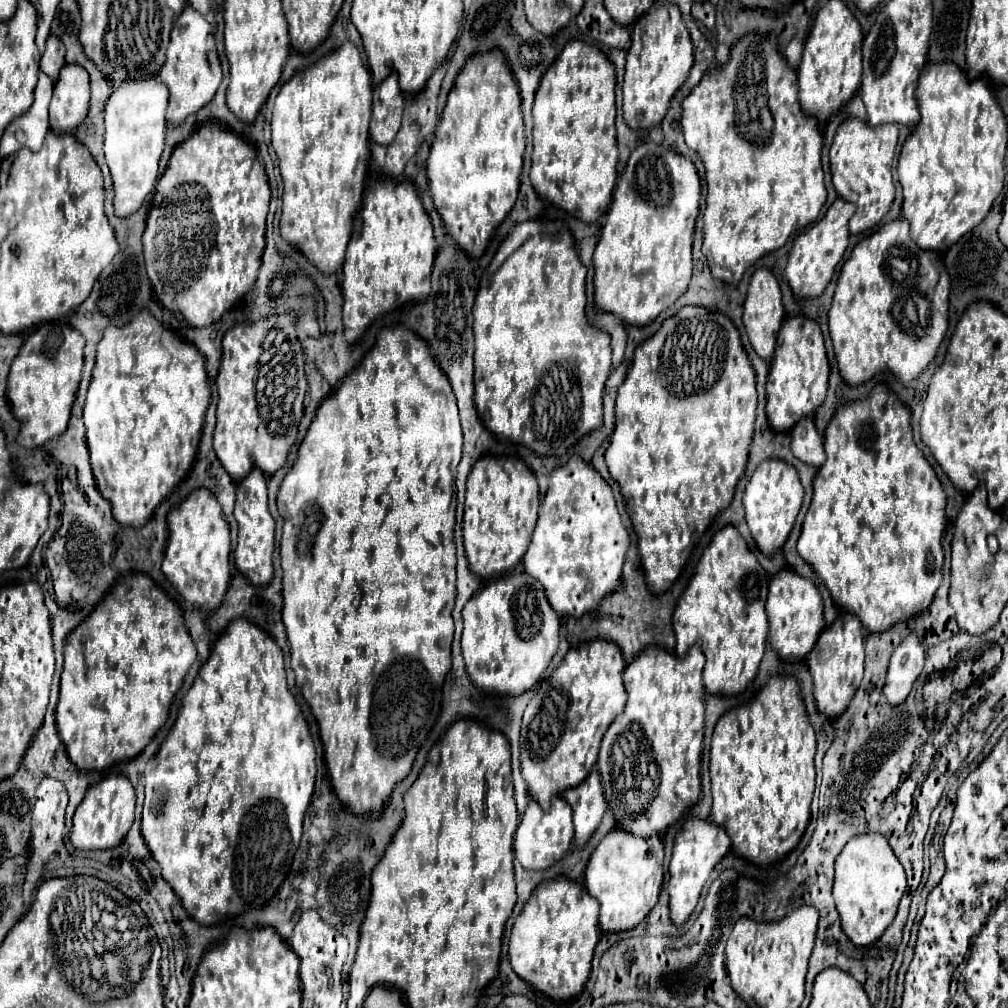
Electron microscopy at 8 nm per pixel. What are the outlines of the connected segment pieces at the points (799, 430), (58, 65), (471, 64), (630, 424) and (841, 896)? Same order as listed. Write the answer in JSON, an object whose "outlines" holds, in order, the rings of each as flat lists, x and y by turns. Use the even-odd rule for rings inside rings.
{"outlines":[[[802,419,794,431,790,431,792,437,792,453,806,465,820,467,826,459,824,455,824,439,814,427,814,419]],[[50,35,46,41,46,51,44,51,42,61,40,61,40,69,56,81,64,63,66,63,64,61,64,43,60,37]],[[502,51,468,57,448,93,442,121,434,131,428,181,448,235,472,257,484,253,494,229,514,207,524,147,524,115,518,83,514,83]],[[696,305,682,307,674,317,670,317,662,323,662,327,658,329,658,333,652,339,648,339,646,343,642,343,638,347,632,367,626,375,626,381,618,389,616,427,612,433,610,447,606,451,606,465,612,473,612,477,620,483,620,489,622,489,622,495,626,501,626,511,628,511,634,531,638,535,638,551,640,551,640,559,642,559,642,567,646,571,648,585,654,593,662,593,662,591,666,591,666,587,670,587,670,583,674,583,674,579,680,575,682,565,688,561,698,537,710,525,712,517,730,505,732,495,734,495,734,487,746,467,748,449,750,449,752,433,754,433,754,419,756,419,756,373,754,373,754,369,748,361,748,355,742,347,738,329,734,327,734,323,726,315,722,315,718,311,704,309,704,307,696,307]],[[866,833,866,835,856,835,854,839,850,839,844,845,844,851,838,855,838,859,834,863,834,871,836,871,836,877,834,877,832,895,834,895,834,901,836,901,836,909,838,909,838,915,840,915,844,935,858,947,874,943,884,933,884,929,892,923,892,919,896,915,896,909,898,909,898,903,900,903,900,899,906,891,906,873,904,873,900,861,892,853,884,835]]]}

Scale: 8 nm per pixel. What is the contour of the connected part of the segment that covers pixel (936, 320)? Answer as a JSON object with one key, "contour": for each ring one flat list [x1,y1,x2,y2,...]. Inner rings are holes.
{"contour":[[894,219,882,225,874,235,862,239,840,269,832,307,828,311,830,337,840,375,846,383,858,385,882,369,890,369,902,383,912,381,936,357,948,331,948,295,950,277,936,251,922,251,908,235,906,219]]}

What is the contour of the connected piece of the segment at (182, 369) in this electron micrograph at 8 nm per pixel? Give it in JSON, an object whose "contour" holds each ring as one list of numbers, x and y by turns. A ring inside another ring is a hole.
{"contour":[[144,311,142,317,138,317,136,321,132,321,124,329,122,327,118,327,118,329,108,327,104,331,104,337,98,343,98,349,96,349,96,365,94,365,94,371,92,371,88,399,86,399,86,405,84,405,84,425,86,425,86,443,88,443,88,451,90,451,90,465,92,465,92,471,94,471,96,487,102,493,102,497,106,501,110,501,112,513,120,523,132,525,132,527,142,527,152,517,158,503,162,499,166,499,166,495,184,479,184,475,188,473,190,465,194,463,194,457,196,457,196,451,198,451,198,443,200,443,208,403,210,403,210,387,208,387,204,355,194,345,180,341,174,331,164,329,148,311]]}

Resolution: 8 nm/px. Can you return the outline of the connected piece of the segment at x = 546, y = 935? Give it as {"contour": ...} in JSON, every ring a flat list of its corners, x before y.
{"contour":[[566,877,538,885,514,921,510,935,508,959,516,975,554,1001,576,997,588,981,594,947,600,939,598,913,598,901,592,901,578,883]]}

